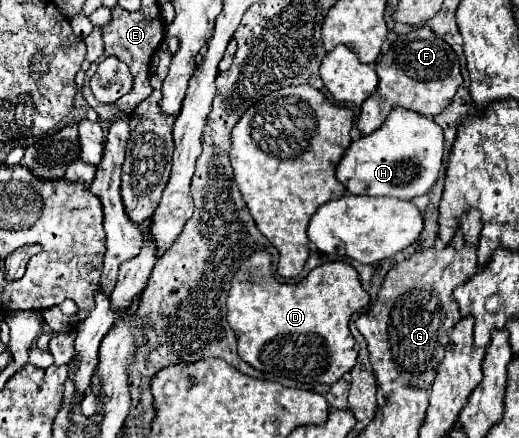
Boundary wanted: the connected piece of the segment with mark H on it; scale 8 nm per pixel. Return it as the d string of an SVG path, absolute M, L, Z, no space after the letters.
M396 108L384 120L384 124L368 136L354 140L338 162L336 176L352 194L368 194L368 196L392 196L400 200L412 200L426 194L438 180L444 158L444 130L434 124L432 116L420 116L406 108Z

